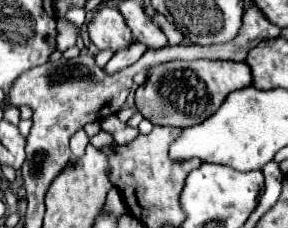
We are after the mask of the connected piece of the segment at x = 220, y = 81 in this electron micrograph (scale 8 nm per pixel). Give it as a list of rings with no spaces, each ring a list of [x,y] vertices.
[[[171,61],[151,67],[145,85],[135,93],[135,105],[153,125],[169,127],[191,127],[213,115],[223,99],[235,91],[251,85],[251,71],[247,63],[235,61]]]

